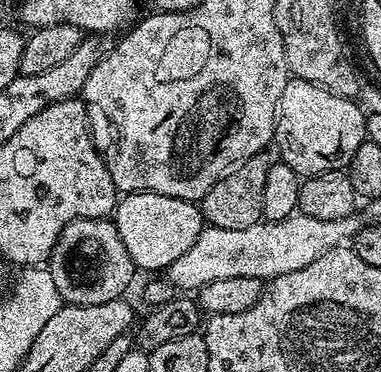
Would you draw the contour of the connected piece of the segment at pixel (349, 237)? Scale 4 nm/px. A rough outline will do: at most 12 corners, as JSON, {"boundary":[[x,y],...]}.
{"boundary":[[297,211],[242,231],[206,227],[170,263],[177,291],[306,267],[351,242],[353,215]]}

